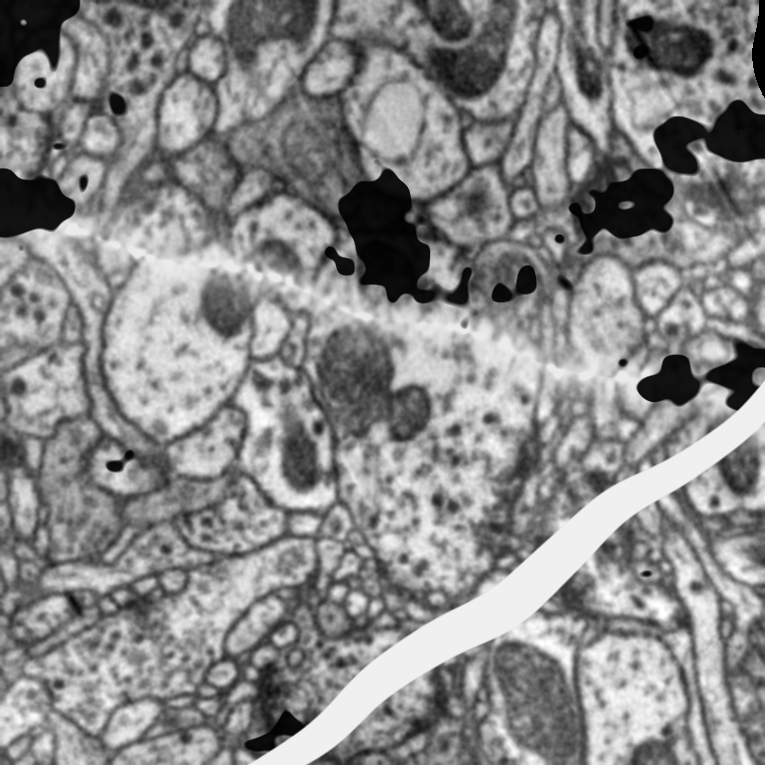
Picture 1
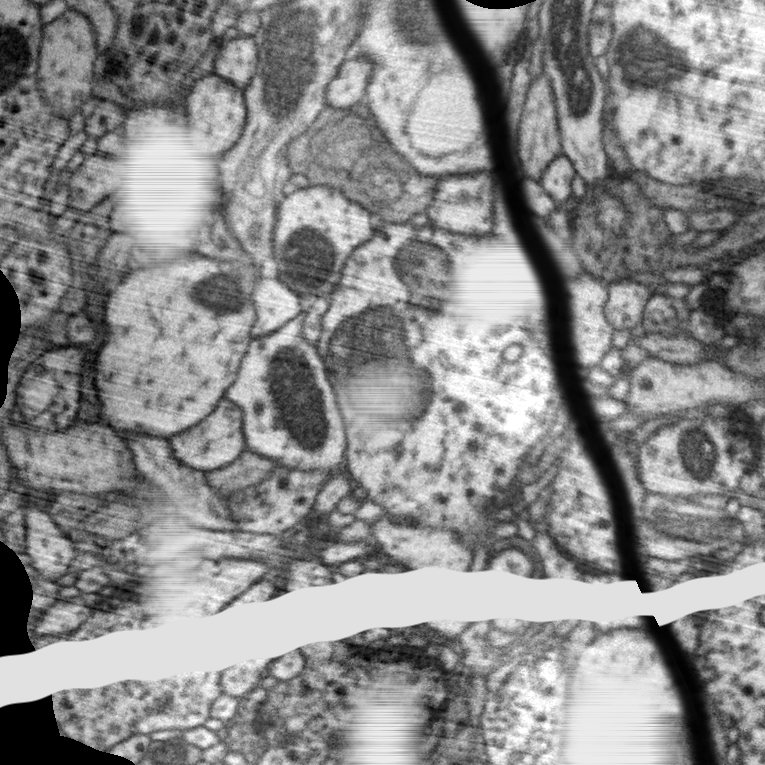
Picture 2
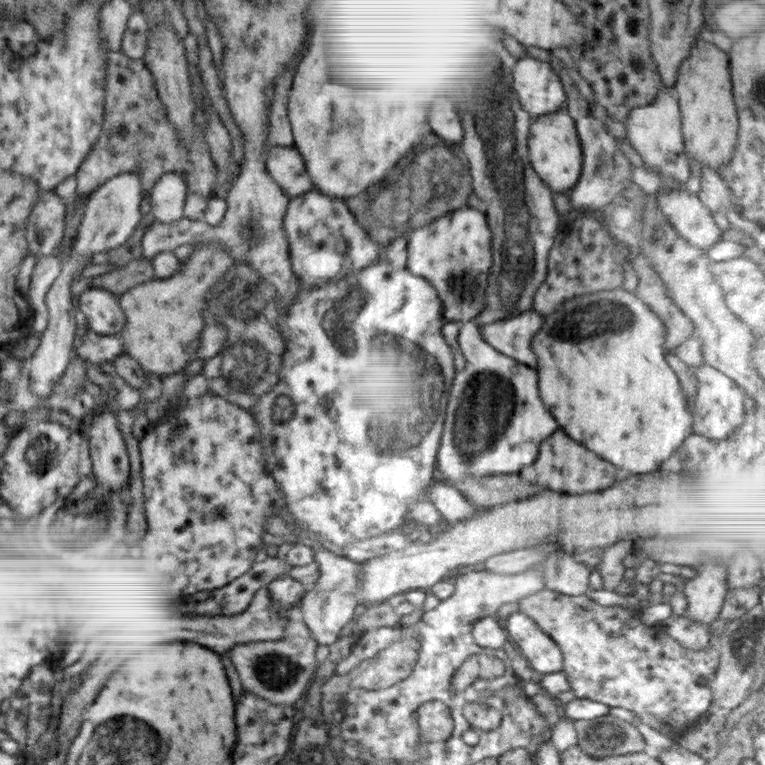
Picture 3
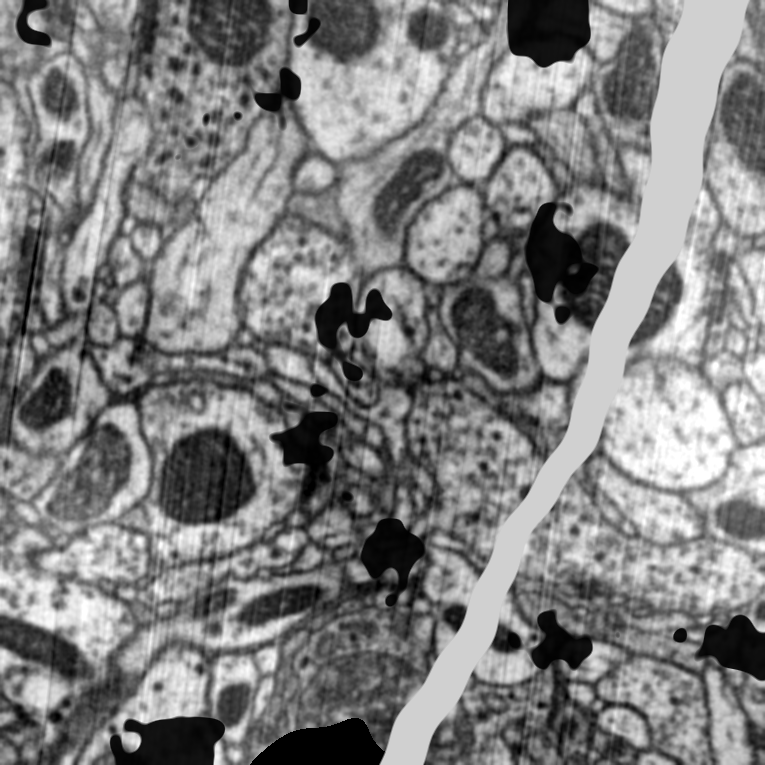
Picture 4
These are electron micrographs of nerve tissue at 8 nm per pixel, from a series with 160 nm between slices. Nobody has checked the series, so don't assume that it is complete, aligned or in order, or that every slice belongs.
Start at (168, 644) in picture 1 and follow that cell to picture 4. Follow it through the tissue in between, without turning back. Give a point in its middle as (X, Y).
(672, 701)

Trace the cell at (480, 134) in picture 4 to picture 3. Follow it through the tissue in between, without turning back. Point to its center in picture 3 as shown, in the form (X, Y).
(441, 120)

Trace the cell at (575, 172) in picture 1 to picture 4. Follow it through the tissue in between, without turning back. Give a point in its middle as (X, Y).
(147, 240)

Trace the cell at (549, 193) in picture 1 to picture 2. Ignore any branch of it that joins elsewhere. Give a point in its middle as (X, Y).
(539, 143)

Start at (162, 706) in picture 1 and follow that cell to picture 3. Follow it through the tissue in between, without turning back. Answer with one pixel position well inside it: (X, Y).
(680, 764)

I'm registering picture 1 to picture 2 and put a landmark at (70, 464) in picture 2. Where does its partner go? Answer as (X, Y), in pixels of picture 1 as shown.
(63, 467)

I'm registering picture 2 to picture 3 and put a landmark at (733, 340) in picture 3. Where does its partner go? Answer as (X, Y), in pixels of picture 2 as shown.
(35, 323)

